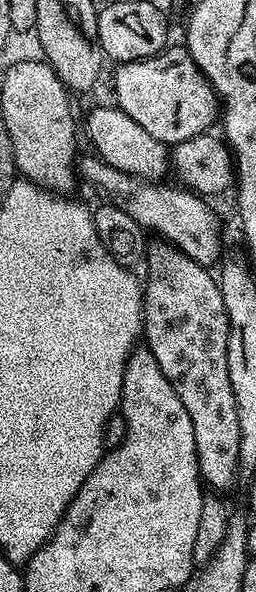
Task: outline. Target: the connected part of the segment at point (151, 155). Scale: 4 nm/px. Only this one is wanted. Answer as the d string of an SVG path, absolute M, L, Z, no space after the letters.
M116 105L97 106L89 115L83 118L83 134L89 137L93 145L92 153L102 158L111 168L119 168L119 172L134 174L136 178L147 178L150 180L164 179L164 174L170 169L169 150L151 132L143 132L127 112L118 110Z

